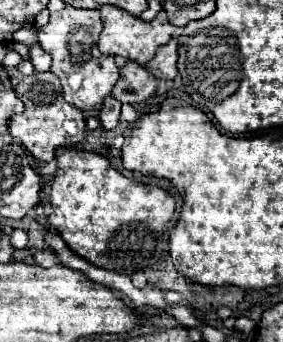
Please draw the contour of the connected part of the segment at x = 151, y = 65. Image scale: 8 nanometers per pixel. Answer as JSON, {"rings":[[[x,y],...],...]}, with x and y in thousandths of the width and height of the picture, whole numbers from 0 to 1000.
{"rings":[[[601,117],[587,135],[558,140],[558,158],[516,187],[516,205],[537,211],[551,228],[572,234],[615,234],[629,222],[622,205],[622,170],[629,170],[629,123]]]}

